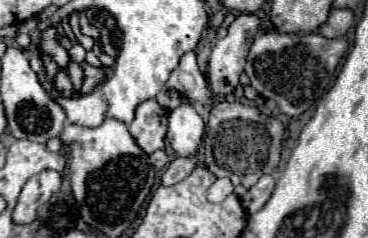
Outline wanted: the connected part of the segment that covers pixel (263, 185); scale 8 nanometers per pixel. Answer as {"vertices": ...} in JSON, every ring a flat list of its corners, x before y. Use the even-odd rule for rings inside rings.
{"vertices":[[263,175,263,177,241,197,243,209,245,209,249,215,253,215,255,211,259,211,259,209,267,203,267,199,271,197,273,187,275,187,275,179,273,179,271,175]]}

